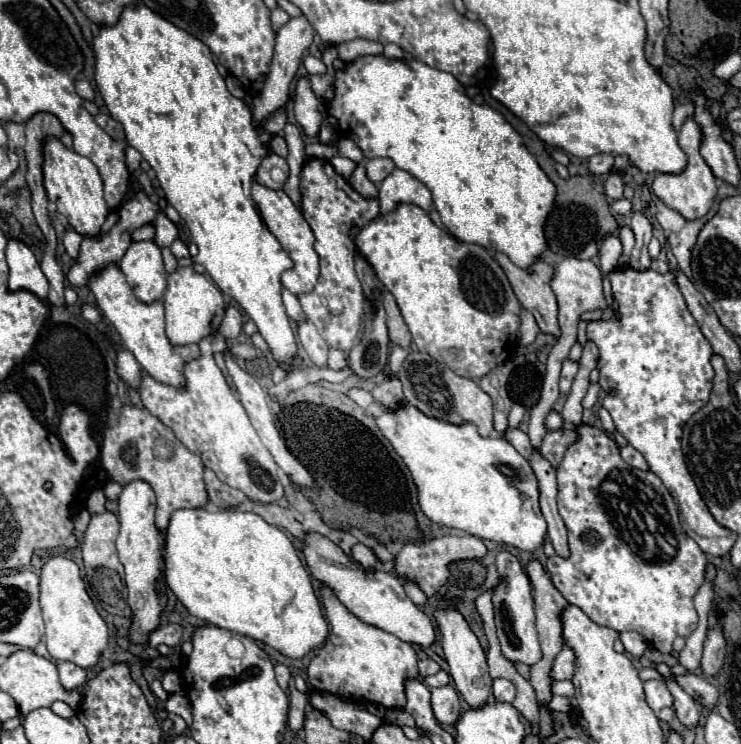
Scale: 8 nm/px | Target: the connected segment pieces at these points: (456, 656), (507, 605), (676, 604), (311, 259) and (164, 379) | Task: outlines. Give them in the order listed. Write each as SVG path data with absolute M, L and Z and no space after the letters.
M436 611L436 621L440 625L442 631L442 647L444 647L444 659L450 667L450 677L454 679L454 685L458 689L458 693L464 697L464 701L472 707L472 709L480 709L484 707L484 703L490 697L492 691L492 677L488 673L488 665L486 665L486 655L476 639L476 635L472 633L470 625L466 623L466 619L456 611Z
M508 551L498 553L496 565L502 575L502 581L498 583L492 601L494 601L494 611L496 611L496 629L498 629L502 655L508 661L520 661L526 665L534 665L542 657L542 651L540 651L538 633L534 627L534 601L532 601L528 575L524 573L520 561Z
M580 425L578 427L578 433L580 433L580 439L568 447L566 455L564 455L564 461L560 463L558 467L558 511L566 523L566 529L568 529L568 543L570 543L570 557L568 559L562 559L562 557L550 557L546 561L546 571L554 583L554 587L564 595L564 599L576 607L580 607L594 623L598 625L604 625L604 627L610 627L618 633L622 631L636 631L640 635L646 637L646 641L650 641L652 645L656 645L654 649L660 651L660 653L672 653L672 643L678 635L682 637L688 637L694 629L696 629L696 623L698 623L698 613L694 609L694 595L696 591L700 589L700 585L704 583L704 569L706 569L706 553L696 545L694 539L690 539L682 527L680 527L680 519L678 519L678 509L674 505L674 499L672 495L668 493L668 489L664 487L664 483L652 473L652 471L640 471L640 469L634 469L630 467L628 463L622 461L620 453L618 453L618 445L616 441L602 429L598 427L592 427L592 425Z
M254 183L252 197L258 205L258 211L266 223L266 227L274 233L274 237L280 241L284 251L294 261L294 269L282 273L282 285L288 291L292 291L294 295L310 293L318 281L318 275L320 275L320 259L318 259L318 253L314 251L314 233L310 229L310 225L306 223L304 215L298 211L298 207L292 203L292 199L284 191L274 191L274 189L268 189L260 183Z
M108 265L104 271L100 271L92 281L90 289L96 297L96 303L104 317L110 321L110 325L116 329L120 335L122 343L126 349L134 353L142 369L154 377L156 381L164 385L172 385L178 389L184 389L184 365L190 359L200 357L200 347L198 345L184 345L184 347L174 347L170 345L166 333L164 333L164 303L154 301L152 305L146 305L138 301L132 293L132 287L126 283L126 277L116 265Z

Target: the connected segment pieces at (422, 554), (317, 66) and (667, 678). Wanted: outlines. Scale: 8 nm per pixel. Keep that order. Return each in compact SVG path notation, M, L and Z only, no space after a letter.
M444 535L444 537L436 537L436 539L428 541L428 543L406 543L400 549L400 553L396 555L394 575L412 581L428 597L432 597L446 583L448 563L450 561L458 561L458 559L482 559L486 553L488 553L488 549L486 549L484 541L474 537L474 535Z
M306 57L304 59L304 67L308 69L310 75L324 75L326 73L326 65L322 59L316 59L316 57Z
M658 663L656 671L664 677L664 683L666 683L666 687L670 689L670 693L674 697L674 711L676 711L680 723L686 725L686 727L696 727L698 725L698 717L700 717L696 701L676 683L674 673L670 671L670 667L666 663Z

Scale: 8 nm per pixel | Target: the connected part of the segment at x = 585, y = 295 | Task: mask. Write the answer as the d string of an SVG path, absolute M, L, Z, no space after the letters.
M568 257L564 259L558 267L556 267L556 275L552 279L552 289L558 297L558 307L560 307L560 315L558 315L558 321L560 321L560 329L562 329L562 335L560 339L556 341L556 345L552 347L550 355L548 355L548 371L546 371L546 377L544 377L544 387L542 387L542 393L540 393L540 401L538 405L532 409L532 415L530 415L530 429L528 429L528 435L532 439L532 445L534 447L540 447L540 441L546 433L546 427L544 427L544 419L548 415L548 411L552 409L554 401L558 399L558 377L560 377L560 365L562 361L568 357L570 353L570 347L576 343L576 329L578 329L578 323L580 323L580 315L586 313L586 311L596 311L596 309L606 309L608 303L606 303L606 297L604 297L604 291L602 291L602 273L600 269L592 263L592 261L580 261L576 257Z

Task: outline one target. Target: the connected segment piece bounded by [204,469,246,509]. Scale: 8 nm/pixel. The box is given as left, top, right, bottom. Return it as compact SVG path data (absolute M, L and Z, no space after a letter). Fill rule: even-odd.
M210 469L204 471L204 483L206 483L206 491L208 491L208 495L210 495L210 501L212 501L216 507L222 507L222 509L234 507L234 505L240 505L240 503L246 499L240 491L236 491L236 489L232 489L232 487L228 487L226 483L222 483L222 481L214 475L214 471L210 471Z

